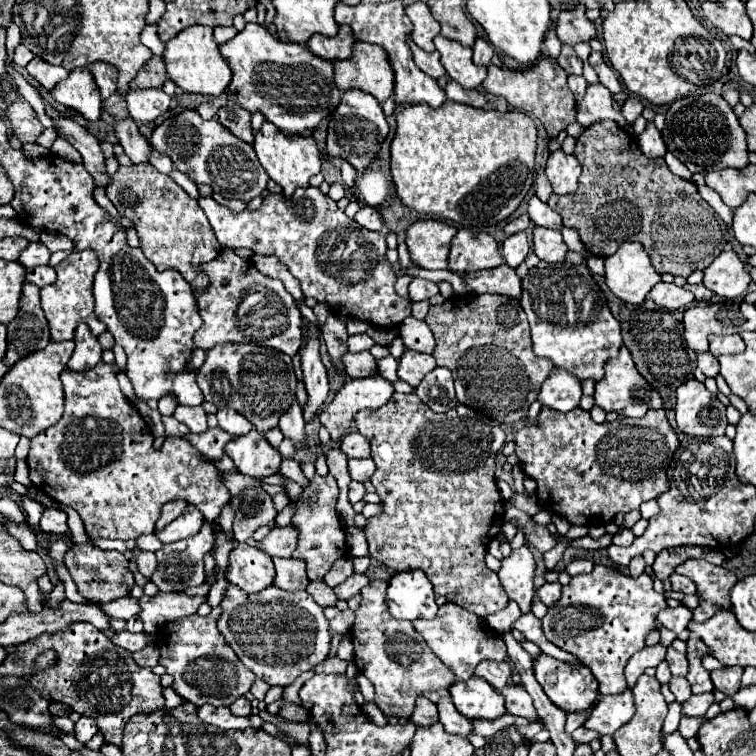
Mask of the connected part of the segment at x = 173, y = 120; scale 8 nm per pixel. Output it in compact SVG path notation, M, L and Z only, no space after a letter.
M182 111L168 117L152 133L150 143L172 157L174 167L186 173L194 183L206 183L212 191L220 193L226 199L250 201L266 189L268 175L260 167L254 147L234 137L218 121L204 121L196 111Z

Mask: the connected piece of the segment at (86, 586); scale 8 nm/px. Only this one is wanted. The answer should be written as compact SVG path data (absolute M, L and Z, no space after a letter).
M74 543L64 555L64 565L70 571L78 587L78 593L94 603L108 603L108 601L126 597L134 587L134 577L132 577L132 571L128 569L128 559L120 551L102 551L88 543L82 543L82 545Z

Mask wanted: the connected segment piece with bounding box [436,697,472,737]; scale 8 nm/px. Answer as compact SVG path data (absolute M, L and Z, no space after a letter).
M442 697L438 703L436 703L436 707L438 707L438 717L440 717L440 723L444 725L444 729L448 731L448 733L454 733L454 735L462 735L462 737L468 737L470 733L472 733L472 723L464 717L464 715L460 715L458 711L456 711L456 707L452 705L452 701L450 701L450 697Z

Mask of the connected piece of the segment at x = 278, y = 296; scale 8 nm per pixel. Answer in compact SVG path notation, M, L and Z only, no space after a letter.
M224 249L214 261L204 263L202 271L210 277L210 287L198 299L198 311L204 323L194 335L196 347L206 351L218 343L256 343L290 357L300 349L302 315L282 281L262 275L252 261L238 257L230 249Z

